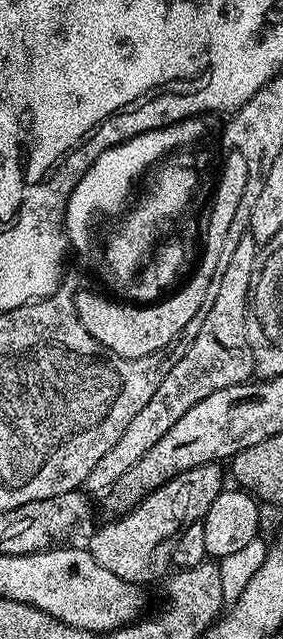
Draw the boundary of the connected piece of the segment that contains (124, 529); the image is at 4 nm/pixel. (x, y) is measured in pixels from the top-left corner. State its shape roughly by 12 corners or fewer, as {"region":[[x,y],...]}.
{"region":[[206,463],[175,475],[85,543],[113,577],[148,585],[225,489]]}

